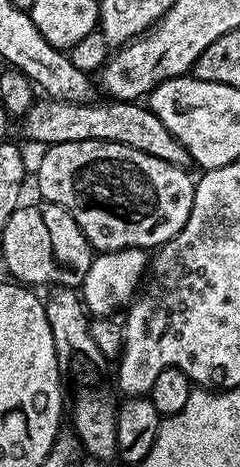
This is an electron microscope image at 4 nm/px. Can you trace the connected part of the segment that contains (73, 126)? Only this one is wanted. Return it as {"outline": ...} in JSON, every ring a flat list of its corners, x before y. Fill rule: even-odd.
{"outline":[[57,99,33,102,23,116,24,131,36,143,51,145,69,143,70,141,110,141,130,145,130,149,138,149,142,153,150,153,150,157,158,157,158,161,166,161,175,167,187,168,190,160,188,151,158,121,158,117,149,111,147,106,136,101,93,101,91,103,63,103]]}

